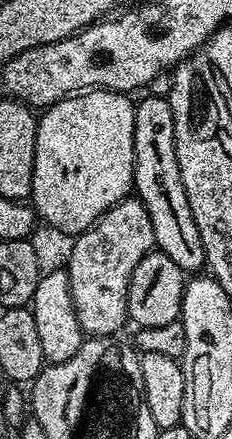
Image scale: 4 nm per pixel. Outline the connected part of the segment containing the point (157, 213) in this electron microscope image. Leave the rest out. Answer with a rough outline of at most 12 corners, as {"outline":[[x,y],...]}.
{"outline":[[164,94],[134,106],[133,186],[153,242],[186,273],[205,250]]}

